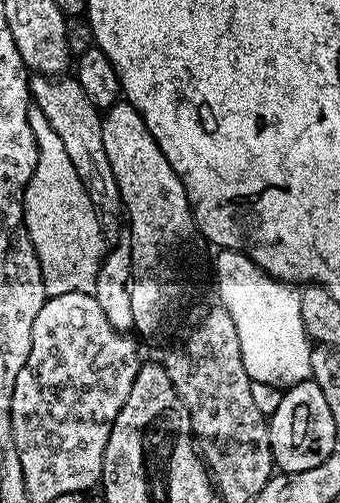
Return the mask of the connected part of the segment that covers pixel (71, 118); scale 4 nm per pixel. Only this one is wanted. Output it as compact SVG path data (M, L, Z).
M34 74L29 81L29 93L43 117L47 117L51 129L55 129L55 134L63 141L67 157L71 157L71 165L75 165L75 173L79 173L79 181L83 181L83 189L87 189L91 197L106 236L120 236L123 231L121 194L111 161L107 161L107 149L103 149L102 112L87 97L87 93L83 93L83 85L79 85L75 77Z

